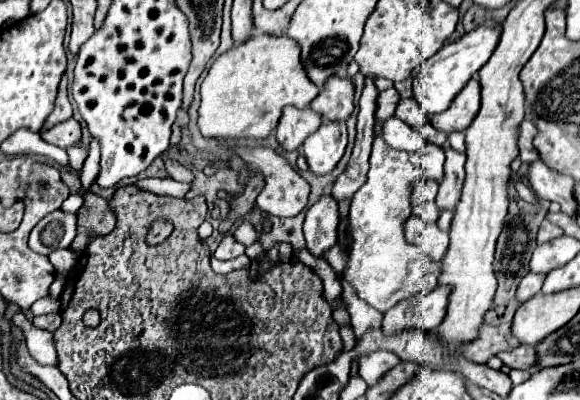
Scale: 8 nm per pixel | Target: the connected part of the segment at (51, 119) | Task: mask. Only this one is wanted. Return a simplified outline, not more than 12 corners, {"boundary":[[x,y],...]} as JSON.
{"boundary":[[66,75],[58,87],[58,101],[42,129],[72,117]]}

